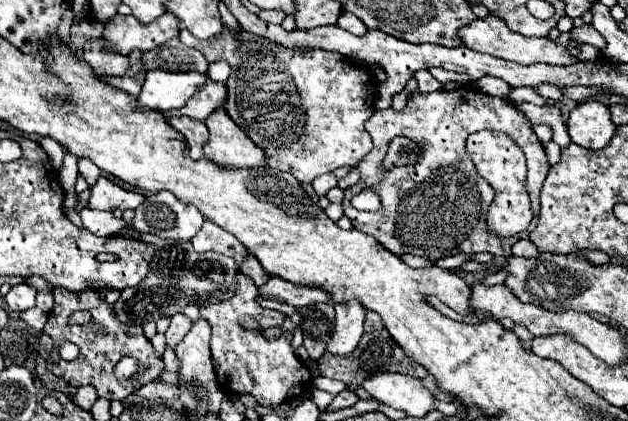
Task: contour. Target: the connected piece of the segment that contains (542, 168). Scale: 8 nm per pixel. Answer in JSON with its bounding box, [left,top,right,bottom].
[344,86,550,260]

